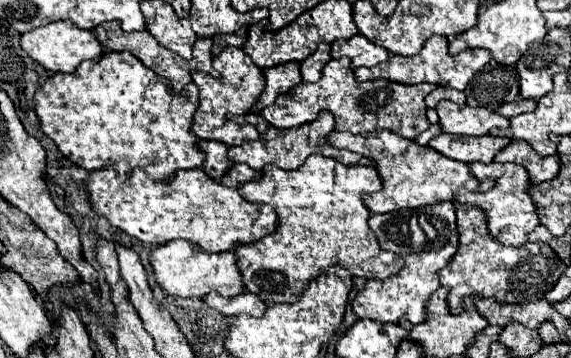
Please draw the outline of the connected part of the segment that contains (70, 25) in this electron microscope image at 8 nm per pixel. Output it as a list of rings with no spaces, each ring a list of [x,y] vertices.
[[[55,21],[45,27],[31,29],[21,35],[21,47],[45,69],[49,71],[61,71],[61,73],[75,73],[75,67],[85,61],[99,61],[103,57],[103,47],[99,47],[99,41],[93,31],[79,29],[73,21]]]

